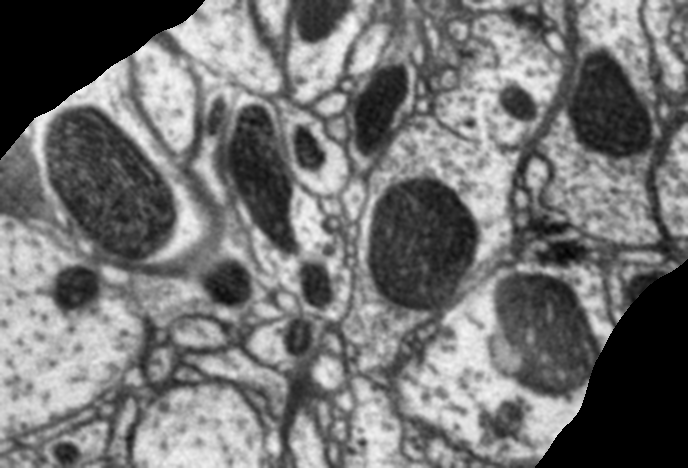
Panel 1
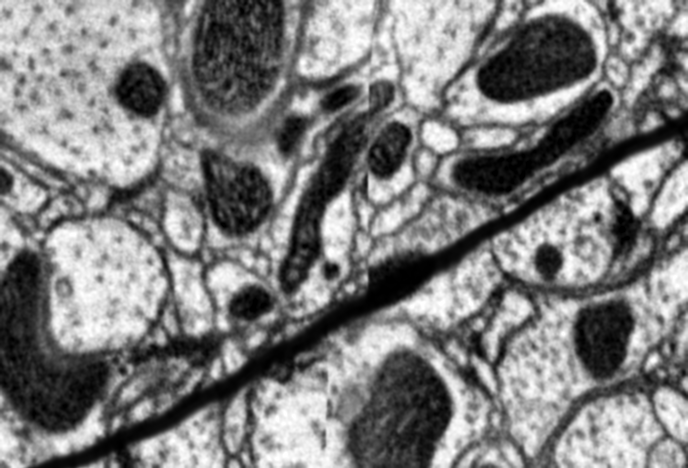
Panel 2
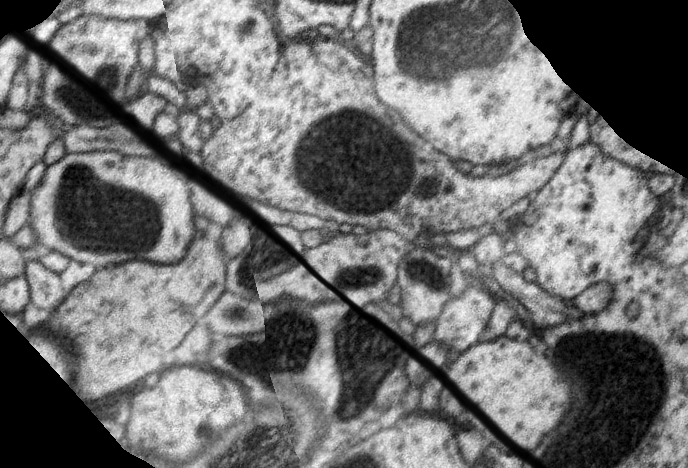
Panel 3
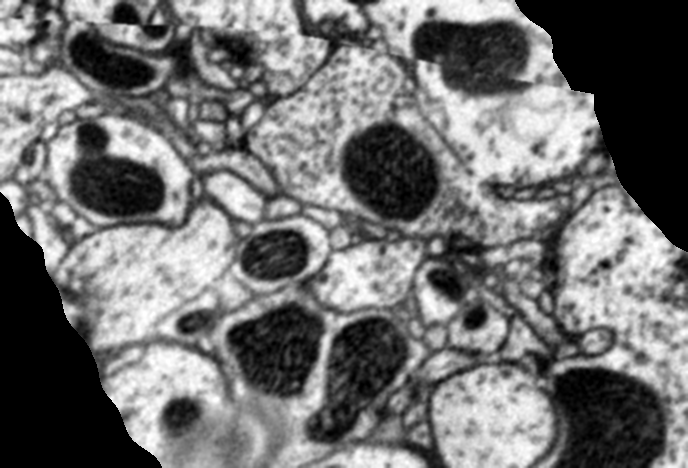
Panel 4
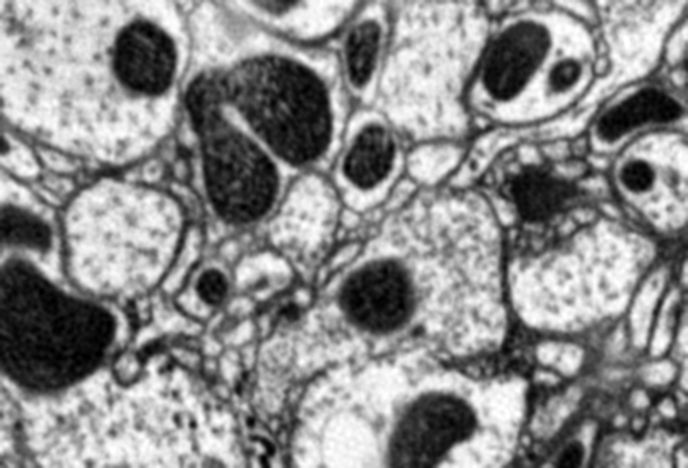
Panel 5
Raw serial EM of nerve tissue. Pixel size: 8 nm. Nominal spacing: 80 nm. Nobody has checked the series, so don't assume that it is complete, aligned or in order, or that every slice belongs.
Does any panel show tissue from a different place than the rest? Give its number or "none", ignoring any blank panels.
none

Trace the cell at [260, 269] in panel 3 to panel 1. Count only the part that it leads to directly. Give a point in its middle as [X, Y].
[317, 161]

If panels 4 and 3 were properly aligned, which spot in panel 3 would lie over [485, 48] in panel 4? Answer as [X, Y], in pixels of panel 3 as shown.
[461, 24]

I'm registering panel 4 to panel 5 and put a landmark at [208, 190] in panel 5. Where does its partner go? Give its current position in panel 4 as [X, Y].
[395, 374]

